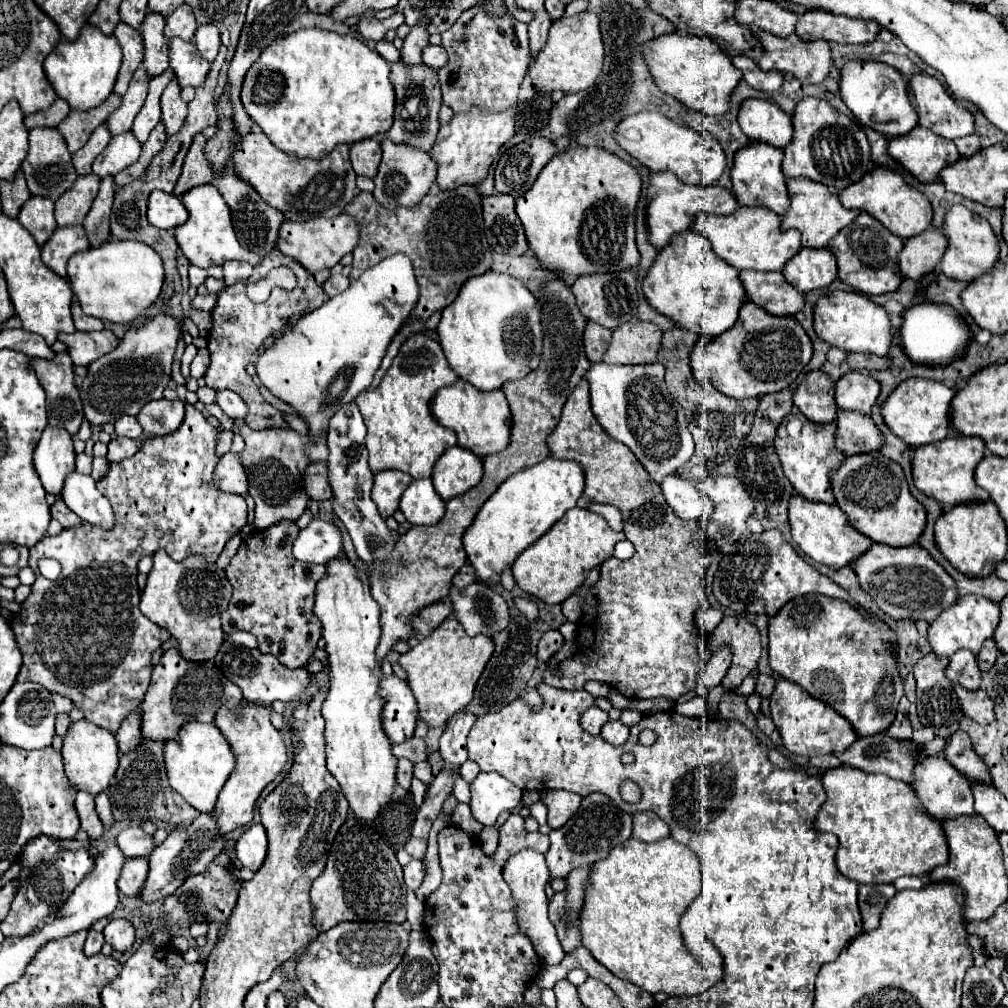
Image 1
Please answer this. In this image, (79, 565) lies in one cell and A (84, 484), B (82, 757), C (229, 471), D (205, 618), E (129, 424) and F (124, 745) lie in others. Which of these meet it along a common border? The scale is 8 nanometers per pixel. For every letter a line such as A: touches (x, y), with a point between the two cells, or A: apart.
A: touches (110, 506)
B: touches (99, 726)
C: touches (217, 488)
D: touches (185, 558)
E: touches (140, 428)
F: touches (126, 717)

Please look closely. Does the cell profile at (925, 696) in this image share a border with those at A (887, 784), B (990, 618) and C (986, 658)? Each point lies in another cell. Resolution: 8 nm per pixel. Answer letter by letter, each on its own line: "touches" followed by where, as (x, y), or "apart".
A: apart
B: touches (938, 654)
C: apart

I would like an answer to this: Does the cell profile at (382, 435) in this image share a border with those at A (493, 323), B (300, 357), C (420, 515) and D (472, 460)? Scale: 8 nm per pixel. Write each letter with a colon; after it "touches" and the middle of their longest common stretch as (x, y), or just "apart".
A: touches (447, 359)
B: touches (360, 393)
C: touches (421, 478)
D: touches (439, 458)

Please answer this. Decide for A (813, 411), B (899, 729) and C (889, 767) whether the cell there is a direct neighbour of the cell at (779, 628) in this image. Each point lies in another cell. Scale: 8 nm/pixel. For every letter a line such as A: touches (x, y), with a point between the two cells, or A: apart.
A: apart
B: touches (891, 722)
C: touches (870, 736)

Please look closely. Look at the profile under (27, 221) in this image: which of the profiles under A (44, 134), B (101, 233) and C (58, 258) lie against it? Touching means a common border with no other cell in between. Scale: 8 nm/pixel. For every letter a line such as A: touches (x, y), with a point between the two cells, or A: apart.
A: touches (43, 196)
B: apart
C: touches (49, 236)

